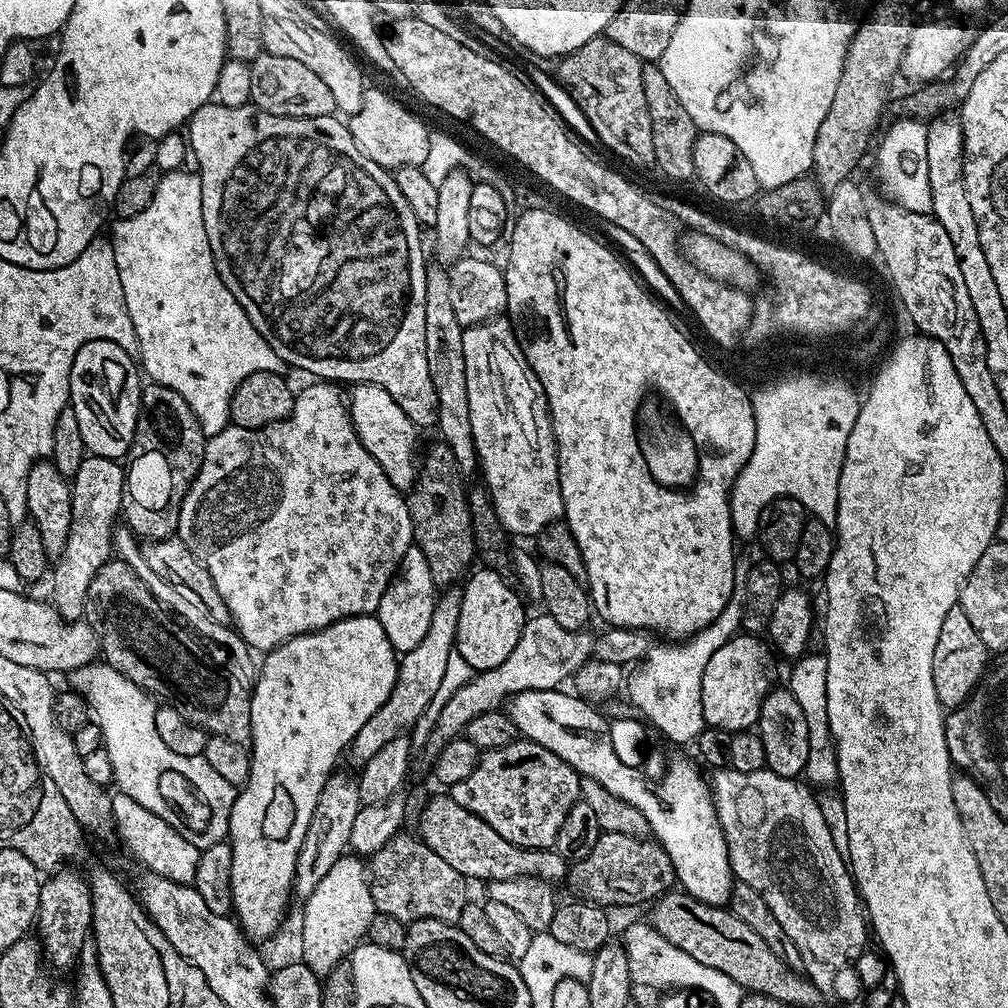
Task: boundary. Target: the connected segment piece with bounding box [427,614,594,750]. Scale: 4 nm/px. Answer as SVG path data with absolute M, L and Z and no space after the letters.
M546 614L539 615L529 615L525 619L522 638L518 638L518 646L510 650L510 655L507 656L506 662L502 662L502 666L494 666L485 672L475 673L472 680L462 685L450 698L450 702L443 707L437 725L429 736L427 745L429 749L439 750L451 740L457 739L471 720L478 718L480 714L497 711L505 698L517 696L526 690L559 689L563 685L560 683L567 676L568 679L575 677L579 668L590 659L594 639L591 631L571 632L558 626L554 618Z

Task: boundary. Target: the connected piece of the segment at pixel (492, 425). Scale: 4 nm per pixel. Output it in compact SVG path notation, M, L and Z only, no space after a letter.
M497 318L465 328L462 358L466 360L466 398L470 398L470 426L474 434L478 468L481 473L484 471L483 487L492 498L494 510L505 532L513 537L539 537L544 527L561 519L564 514L556 439L552 433L552 418L548 414L548 400L534 370L526 363L517 345L511 319Z

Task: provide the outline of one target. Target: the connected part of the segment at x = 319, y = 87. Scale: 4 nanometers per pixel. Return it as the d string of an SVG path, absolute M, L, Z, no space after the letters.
M264 52L257 60L251 61L250 94L251 103L261 112L275 116L297 116L298 118L318 118L331 116L336 112L334 94L330 94L326 82L314 74L302 62L294 58L282 58L278 54Z

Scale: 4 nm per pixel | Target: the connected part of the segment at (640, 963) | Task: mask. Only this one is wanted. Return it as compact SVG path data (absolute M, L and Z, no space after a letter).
M634 922L627 926L622 939L623 948L629 961L629 974L632 984L664 988L660 990L698 991L705 996L711 996L710 986L718 986L718 980L726 980L726 974L715 970L712 966L705 966L698 959L693 958L684 950L674 946L654 930L651 923Z

